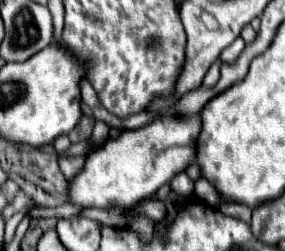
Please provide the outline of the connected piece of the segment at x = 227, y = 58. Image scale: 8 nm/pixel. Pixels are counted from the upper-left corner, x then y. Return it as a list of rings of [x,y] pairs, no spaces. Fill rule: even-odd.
[[[241,36],[237,37],[230,46],[223,50],[220,55],[221,61],[227,63],[234,62],[243,51],[244,47],[244,40],[241,38]]]

